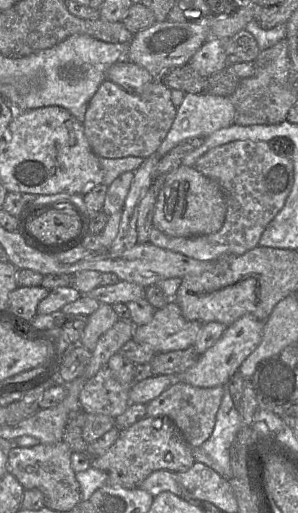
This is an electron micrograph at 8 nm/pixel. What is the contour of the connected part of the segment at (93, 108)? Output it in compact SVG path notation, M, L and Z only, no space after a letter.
M105 79L91 98L83 122L85 136L99 158L147 157L155 154L164 141L176 117L177 108L171 101L171 89L161 79L148 83L139 94L130 93L116 83Z

